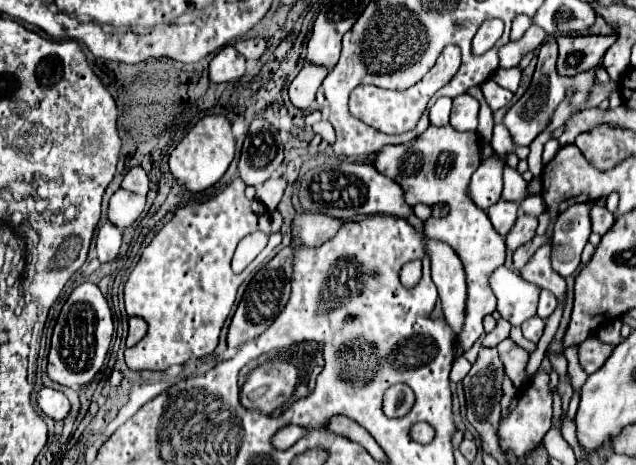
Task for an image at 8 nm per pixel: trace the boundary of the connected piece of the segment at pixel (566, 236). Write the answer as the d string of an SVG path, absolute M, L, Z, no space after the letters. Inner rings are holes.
M586 203L572 205L560 213L554 225L554 243L552 243L552 267L562 277L576 273L580 265L580 255L588 237L592 233L590 211Z

